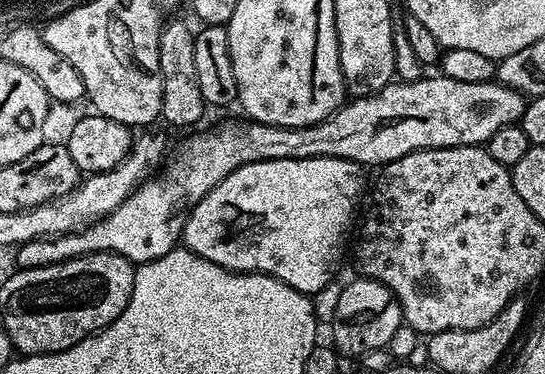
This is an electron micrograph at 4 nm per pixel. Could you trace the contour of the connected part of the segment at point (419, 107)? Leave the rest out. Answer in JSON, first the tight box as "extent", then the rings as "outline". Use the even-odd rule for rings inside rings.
{"extent":[16,74,527,269],"outline":[[[440,74],[426,75],[417,81],[391,82],[383,86],[373,96],[350,99],[332,112],[326,120],[307,126],[284,128],[270,124],[258,124],[256,120],[240,118],[229,120],[226,124],[217,124],[206,132],[189,140],[168,161],[167,167],[156,178],[150,178],[140,184],[134,192],[123,201],[104,220],[96,220],[79,232],[68,232],[65,236],[46,236],[44,240],[32,240],[26,244],[16,245],[18,269],[42,268],[48,264],[62,264],[64,260],[72,260],[75,256],[86,256],[92,252],[114,252],[123,258],[132,260],[134,265],[146,264],[152,260],[163,258],[172,248],[178,247],[183,236],[185,220],[189,212],[201,201],[212,188],[219,186],[227,174],[236,168],[247,166],[251,162],[264,160],[302,160],[303,158],[343,158],[362,166],[378,164],[384,166],[392,160],[403,158],[409,152],[418,152],[428,148],[454,148],[468,144],[484,145],[495,134],[495,130],[503,130],[503,126],[518,123],[525,112],[527,100],[514,88],[508,88],[500,82],[455,82],[455,78],[447,78]]]}

